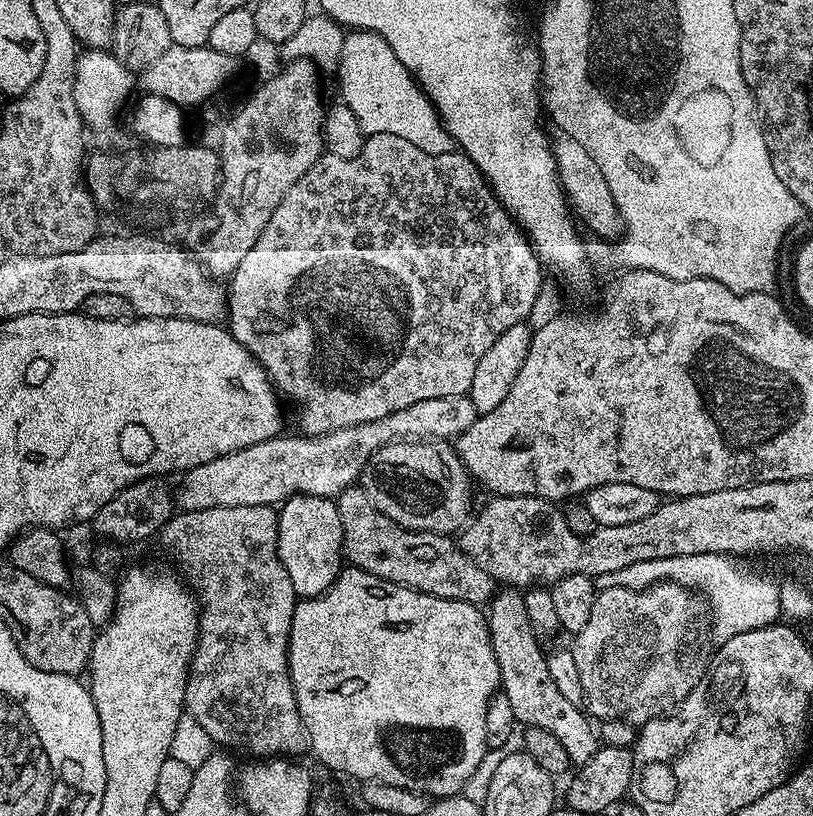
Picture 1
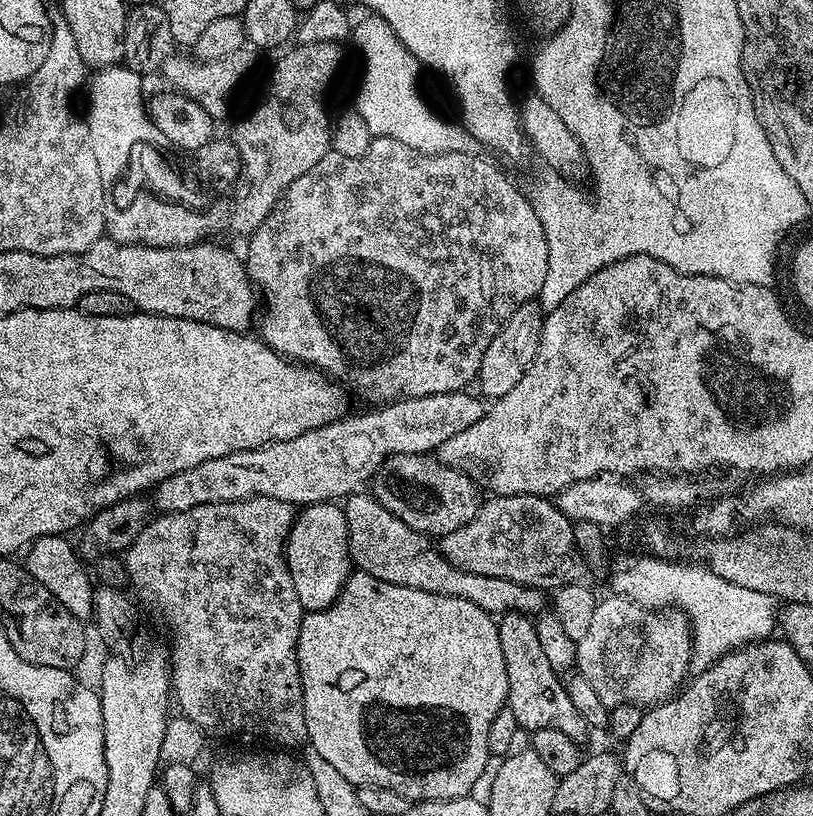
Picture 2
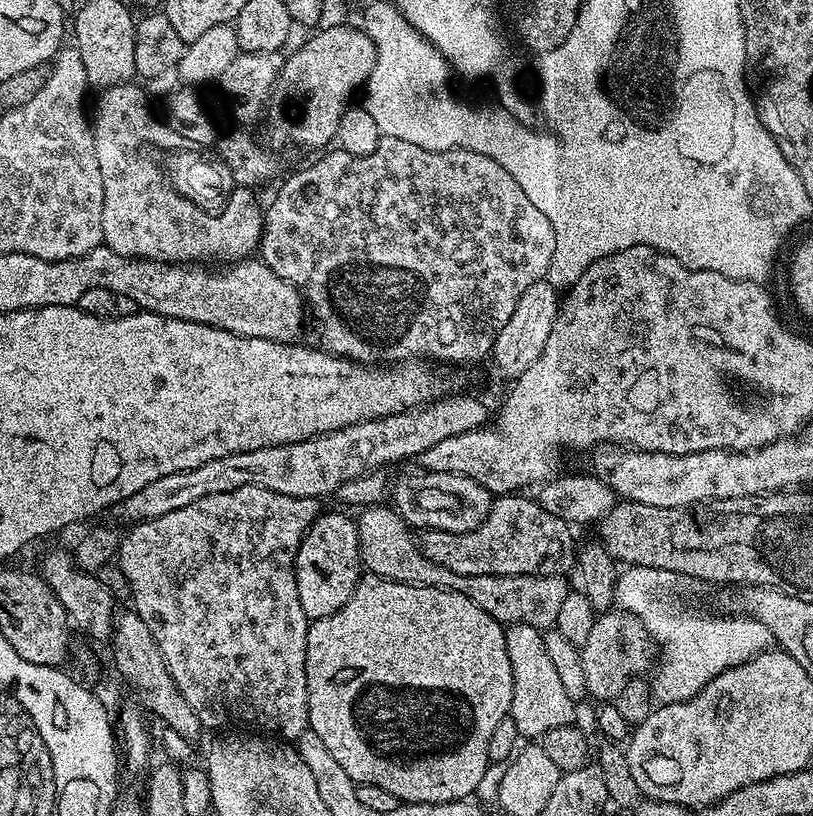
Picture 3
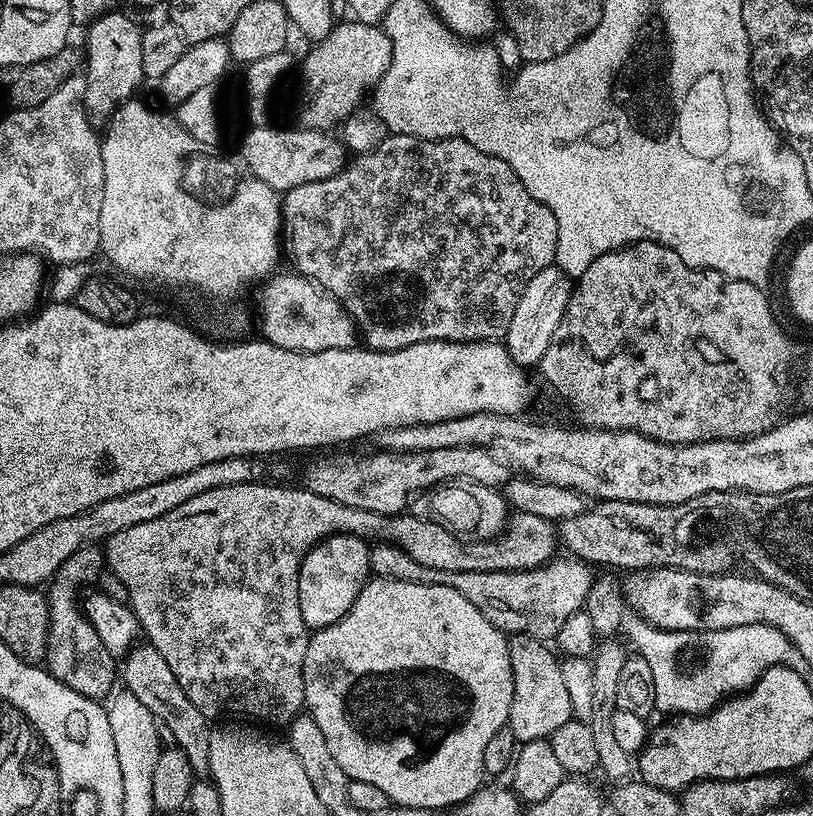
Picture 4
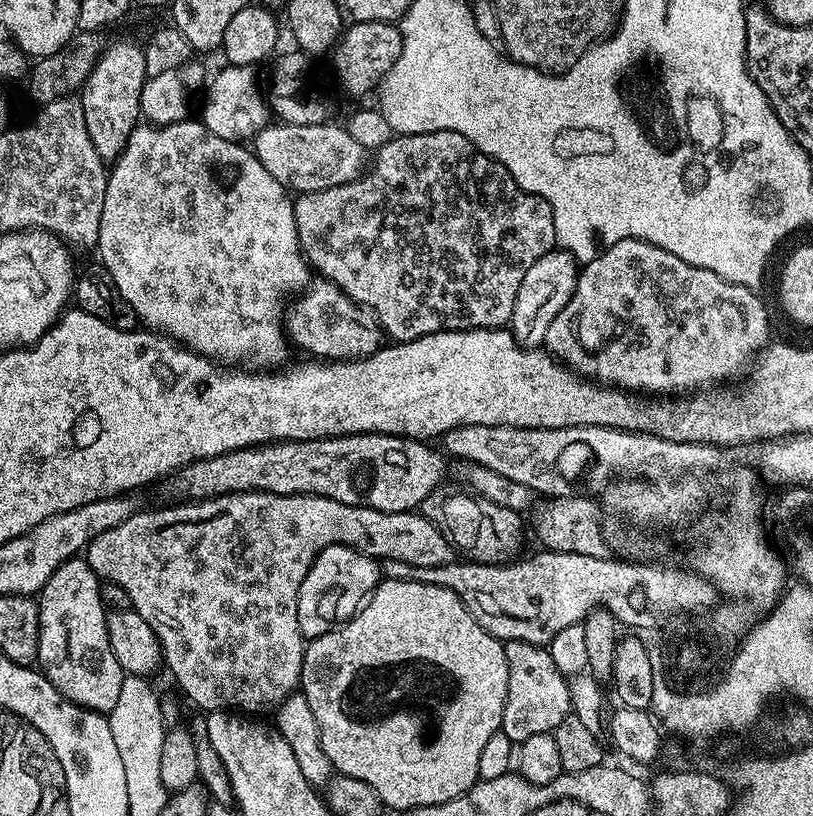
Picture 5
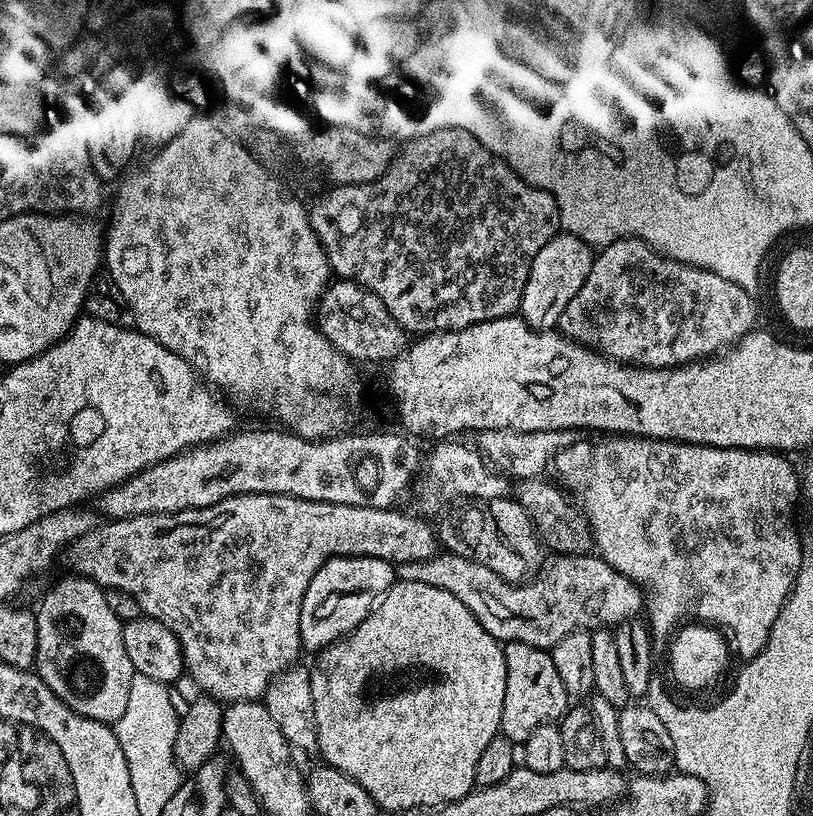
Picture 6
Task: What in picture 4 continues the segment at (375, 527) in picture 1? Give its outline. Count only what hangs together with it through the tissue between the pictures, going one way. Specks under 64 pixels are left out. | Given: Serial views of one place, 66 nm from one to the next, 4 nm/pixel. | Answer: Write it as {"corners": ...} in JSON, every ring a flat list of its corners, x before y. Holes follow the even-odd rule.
{"corners":[[376,542,369,547,368,550,368,567,373,577,381,580,401,580,402,582,418,582,419,584,445,584,454,590,458,590,458,594,462,594,462,598,467,598,470,602,474,602,474,606,478,606,478,610,482,610,482,614,486,614,486,618,490,618,490,622,494,622,496,628,502,629,506,634,519,634,521,636,536,636,545,642,551,641,557,634,558,630,562,630,562,622,566,622,566,618,570,618,570,614,581,611,588,597,588,591,594,579,594,572,589,565,583,560,575,558,564,558,568,560,560,560,561,558,553,558,548,563,531,568,530,570,514,570,513,572,451,572,450,570,430,570,430,566,421,566,419,562,414,562,414,558,410,558,410,554,406,554,406,550,402,550,393,544]]}

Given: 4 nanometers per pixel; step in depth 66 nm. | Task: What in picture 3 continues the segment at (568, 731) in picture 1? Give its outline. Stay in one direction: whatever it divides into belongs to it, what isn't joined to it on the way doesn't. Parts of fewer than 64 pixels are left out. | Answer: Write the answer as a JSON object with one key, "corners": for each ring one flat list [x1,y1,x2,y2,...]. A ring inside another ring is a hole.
{"corners":[[509,624,504,629,506,654,510,654,512,671,512,711,514,726,518,726,521,737,542,738,546,730,554,726,573,723,572,708,574,701,566,694,562,681,558,679,558,669,552,664,546,650,544,632,534,626]]}

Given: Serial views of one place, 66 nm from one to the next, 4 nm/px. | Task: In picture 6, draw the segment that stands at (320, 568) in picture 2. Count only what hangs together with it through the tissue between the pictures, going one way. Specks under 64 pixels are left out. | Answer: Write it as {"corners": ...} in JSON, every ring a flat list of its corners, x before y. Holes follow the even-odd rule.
{"corners":[[336,556,327,560,310,578,302,598,300,615,300,643,305,649,319,650,341,640,354,631,372,613,380,597,388,593,398,577,393,565,373,556]]}

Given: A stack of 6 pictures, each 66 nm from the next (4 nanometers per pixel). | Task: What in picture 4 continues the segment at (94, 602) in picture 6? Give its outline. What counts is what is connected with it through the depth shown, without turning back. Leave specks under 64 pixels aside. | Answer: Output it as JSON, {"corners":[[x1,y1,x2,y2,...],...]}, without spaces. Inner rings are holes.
{"corners":[[99,547,74,550,74,554,62,562,46,588,50,614,46,667,54,678,58,678,58,682,92,700,100,700,113,691,112,683,118,680,118,660,110,654,110,650,106,650,106,646,102,646,102,638,98,638,94,626,90,626,78,596,76,600,76,588,87,589,95,585,105,564,103,551]]}

